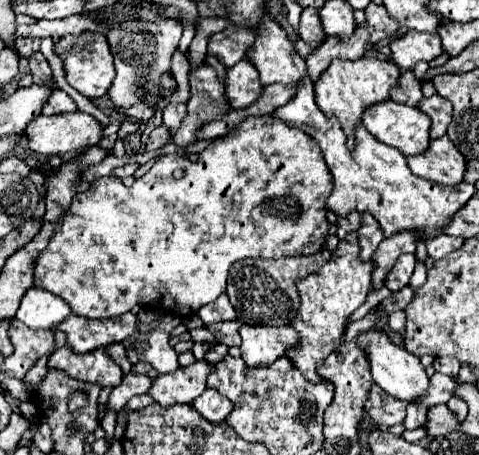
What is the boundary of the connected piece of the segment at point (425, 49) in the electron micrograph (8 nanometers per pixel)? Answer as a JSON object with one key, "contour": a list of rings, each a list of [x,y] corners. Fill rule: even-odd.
{"contour":[[[407,31],[401,39],[395,39],[391,45],[391,57],[401,69],[411,69],[417,61],[433,61],[443,53],[439,35]]]}

